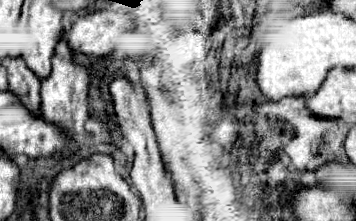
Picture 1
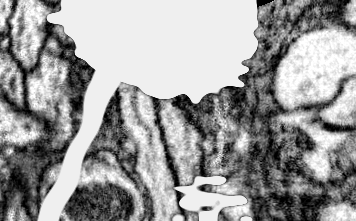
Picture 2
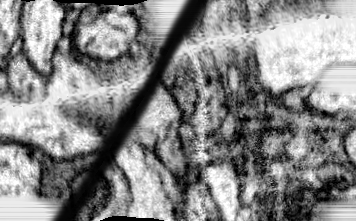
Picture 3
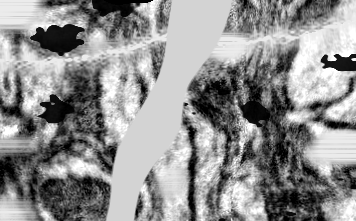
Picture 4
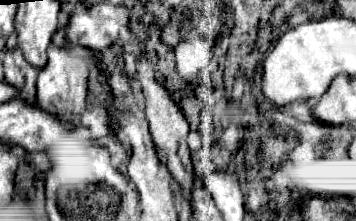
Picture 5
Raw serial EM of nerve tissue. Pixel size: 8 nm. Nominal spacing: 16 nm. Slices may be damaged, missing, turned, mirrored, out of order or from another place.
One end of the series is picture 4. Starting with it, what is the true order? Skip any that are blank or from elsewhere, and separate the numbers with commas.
4, 2, 1, 5, 3

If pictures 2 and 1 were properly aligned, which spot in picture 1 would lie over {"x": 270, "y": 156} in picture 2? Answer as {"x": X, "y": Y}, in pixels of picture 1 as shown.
{"x": 252, "y": 145}

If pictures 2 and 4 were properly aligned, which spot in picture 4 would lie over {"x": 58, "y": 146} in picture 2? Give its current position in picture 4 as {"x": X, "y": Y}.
{"x": 41, "y": 142}

